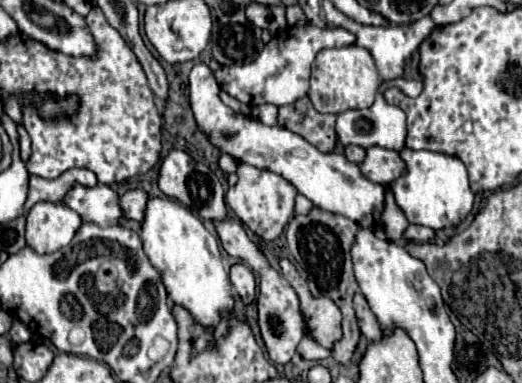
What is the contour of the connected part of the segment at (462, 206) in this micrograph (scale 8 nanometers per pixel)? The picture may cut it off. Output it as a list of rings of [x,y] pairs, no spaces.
[[[409,148],[401,152],[401,158],[407,164],[407,172],[405,176],[397,178],[391,184],[391,190],[395,194],[399,208],[405,212],[411,224],[421,224],[433,230],[441,230],[447,226],[457,226],[467,218],[467,214],[473,208],[475,196],[469,188],[467,168],[461,160],[441,152],[429,152],[429,150],[417,152]]]

